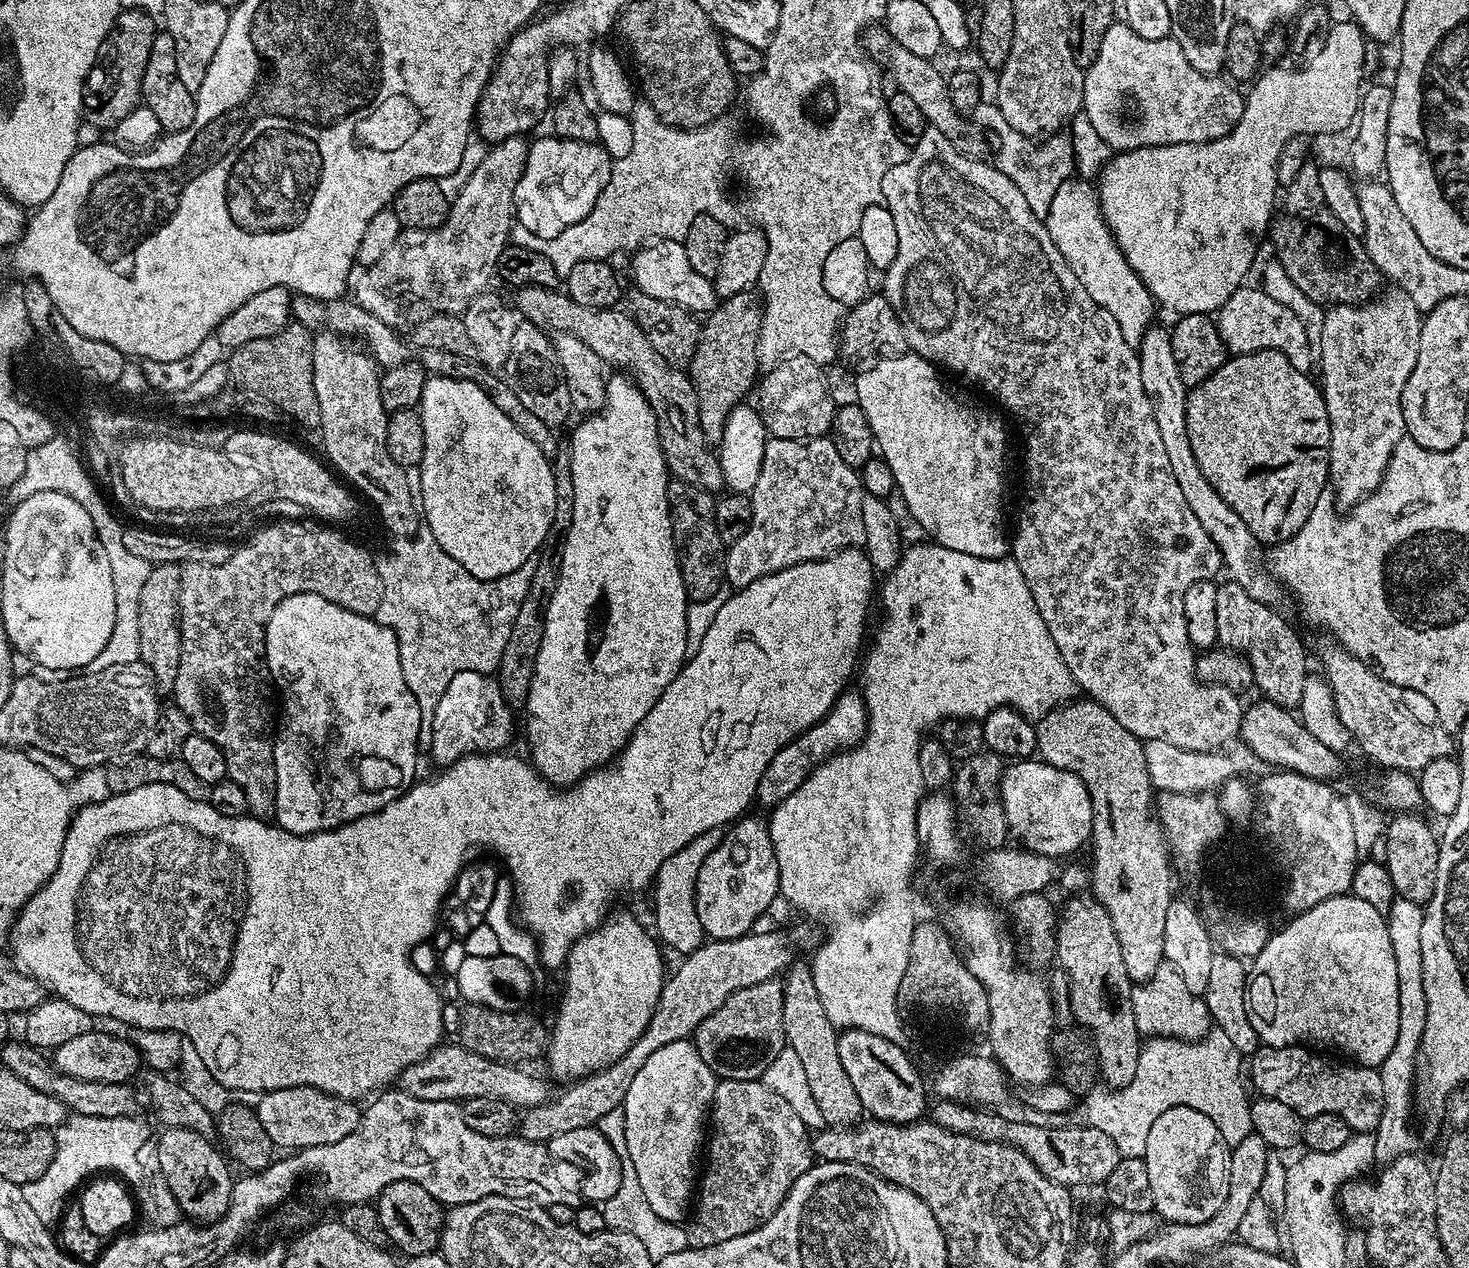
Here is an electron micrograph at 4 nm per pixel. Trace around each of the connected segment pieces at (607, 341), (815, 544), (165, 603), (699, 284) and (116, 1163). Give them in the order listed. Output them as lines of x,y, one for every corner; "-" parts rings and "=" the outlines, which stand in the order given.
530,286
519,289
518,296
519,311
527,323
537,324
552,334
574,334
577,340
590,346
590,350
594,350
609,369
612,367
612,370
619,370
630,377
654,414
660,431
660,449
669,473
675,479
709,490
725,487
717,453
713,445
711,448
704,441
704,432
700,429
702,404
696,395
691,375
668,364
666,358
650,346
646,334
627,311
578,306
578,302
556,288
=
831,438
769,439
758,480
750,491
752,520
746,532
726,548
727,583
739,590
766,574
802,562
825,560
843,548
863,545
864,494
859,471
842,462
=
157,563
146,586
142,586
142,598
138,606
138,634
140,635
140,659
152,672
153,681
158,685
170,686
178,674
180,661
180,568
175,564
=
662,240
649,243
632,260
632,278
639,291
660,301
668,301
692,314
707,314
719,304
713,281
694,270
686,257
684,245
677,240
=
72,1114
67,1117
66,1123
55,1133
56,1153
50,1166
46,1166
37,1180
23,1185
26,1202
30,1202
34,1214
38,1214
44,1224
52,1226
57,1223
58,1210
65,1207
67,1196
72,1191
75,1193
93,1174
115,1174
125,1181
136,1181
140,1176
138,1150
150,1140
147,1126
136,1119
135,1115
94,1118

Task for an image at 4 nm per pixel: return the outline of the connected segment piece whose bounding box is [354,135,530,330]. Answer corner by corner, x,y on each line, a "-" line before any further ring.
523,135
511,136
500,141
499,144
489,147
482,162
470,174
468,181
455,193
454,199
451,201
448,209
448,217
437,228
406,228
401,231
400,237
394,242
394,246
390,246
390,250
386,250
386,254
382,254
382,258
378,258
378,262
367,265
363,269
364,272
360,277
357,275
354,280
354,288
356,284
355,303
361,304
370,314
374,314
382,322
386,322
395,330
402,329
403,324
407,326
415,326
420,321
425,320
428,316
437,314
462,314
476,296
483,293
489,287
492,276
494,280
494,269
498,258
502,254
502,250
507,248
510,243
508,231
514,228
514,211
513,204
515,202
515,187
518,186
519,178
523,174
524,168
527,166
527,154
529,150
529,141

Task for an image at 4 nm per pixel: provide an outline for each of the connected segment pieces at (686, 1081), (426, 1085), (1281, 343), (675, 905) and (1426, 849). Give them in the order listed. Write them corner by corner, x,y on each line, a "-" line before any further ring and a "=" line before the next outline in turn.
686,1039
670,1042
670,1046
662,1046
662,1050
654,1050
654,1054
646,1058
642,1070
638,1070
634,1082
630,1082
630,1090
626,1090
622,1105
626,1160
638,1174
646,1202
650,1202
654,1214
658,1214
658,1218
666,1218
666,1222
684,1224
693,1207
694,1189
698,1184
696,1159
702,1156
702,1145
706,1140
706,1117
712,1106
717,1083
718,1077
710,1070
710,1066
706,1066
706,1062
702,1062
702,1054
698,1054
695,1043
=
444,1042
423,1060
410,1065
405,1072
400,1073
398,1084
403,1091
423,1100
465,1102
479,1096
488,1096
490,1099
508,1103
516,1110
537,1108
540,1104
547,1103
550,1099
547,1084
520,1070
522,1069
507,1063
490,1061
464,1048
459,1042
=
1242,286
1226,298
1223,305
1216,309
1214,319
1216,329
1229,353
1257,352
1258,350
1278,350
1286,354
1286,362
1294,370
1311,373
1314,368
1314,345
1306,338
1306,326
1298,322
1291,310
1286,310
1282,302
1274,302
1263,287
=
719,828
700,834
682,849
666,858
652,886
654,890
654,927
659,941
670,947
680,956
691,953
703,943
704,935
696,910
696,884
698,872
705,859
720,845
723,831
=
1396,814
1387,821
1382,837
1382,863
1388,869
1397,897
1424,906
1434,894
1434,882
1438,878
1440,842
1437,833
1432,833
1431,828
1418,817
1416,814

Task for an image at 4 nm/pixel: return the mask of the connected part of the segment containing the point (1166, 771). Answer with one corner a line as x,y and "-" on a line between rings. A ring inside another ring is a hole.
1165,740
1143,741
1144,761
1146,770
1152,779
1153,789
1163,792
1187,792
1189,794
1204,794
1212,787
1223,785
1237,774
1244,774
1250,761
1250,753
1243,746
1219,752
1191,752
1178,746
1170,746
-
1232,751
1233,752
1228,752

